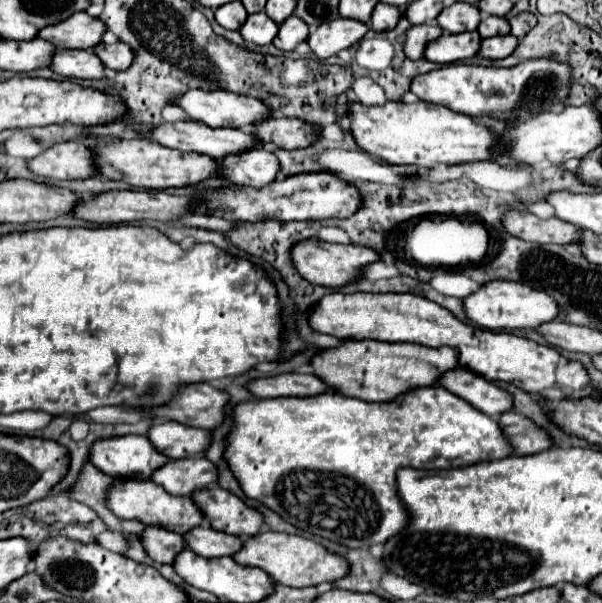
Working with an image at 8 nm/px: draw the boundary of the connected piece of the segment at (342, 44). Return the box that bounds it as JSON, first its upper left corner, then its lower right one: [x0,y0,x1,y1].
[307,17,367,59]

